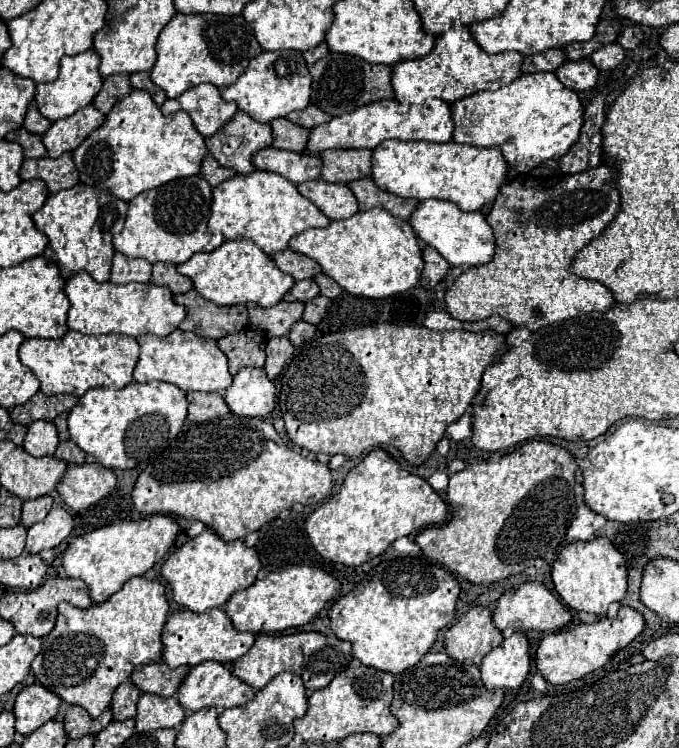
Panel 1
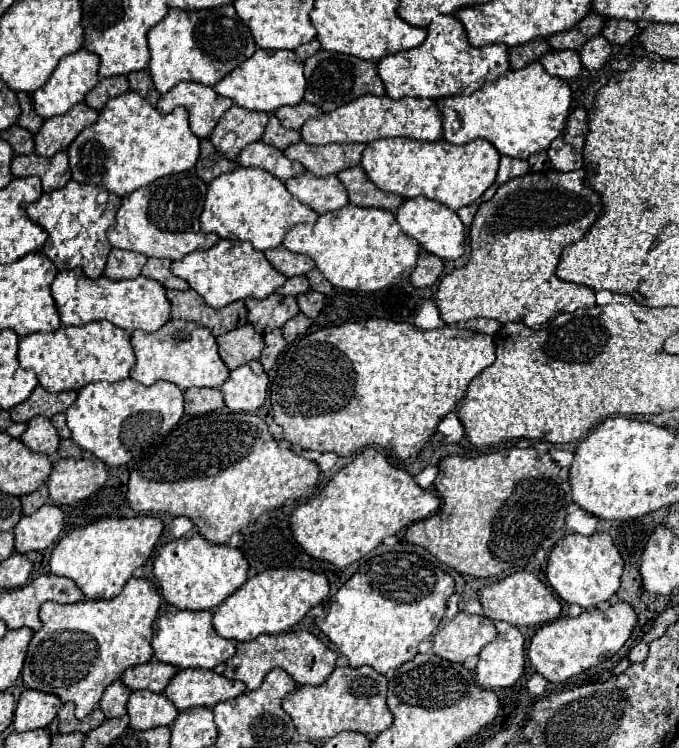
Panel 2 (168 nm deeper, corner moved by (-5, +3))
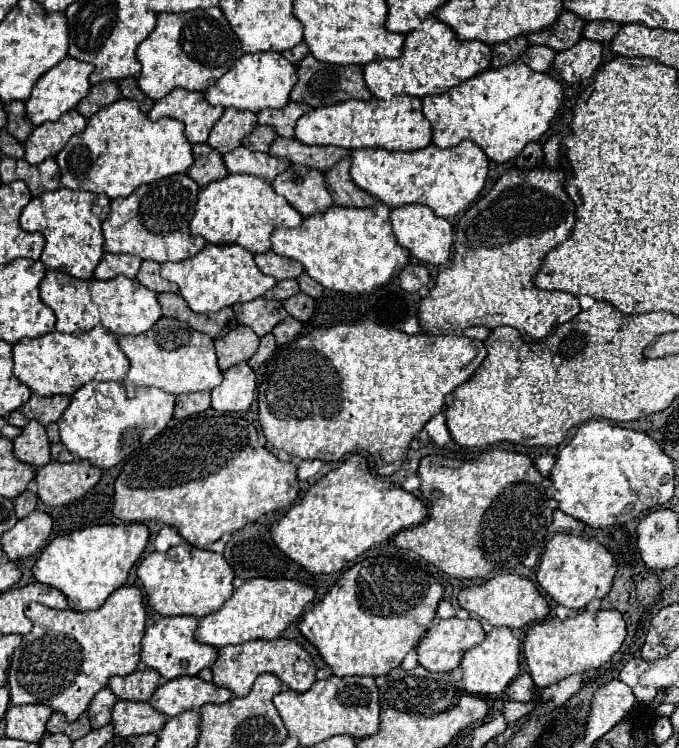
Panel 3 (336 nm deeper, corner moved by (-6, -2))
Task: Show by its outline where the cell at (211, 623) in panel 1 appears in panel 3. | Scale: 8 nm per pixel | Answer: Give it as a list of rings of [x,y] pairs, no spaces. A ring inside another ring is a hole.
[[[174,616],[174,618],[160,618],[152,626],[146,628],[142,638],[142,654],[140,660],[146,668],[156,670],[162,678],[172,680],[178,676],[197,676],[202,668],[208,668],[216,660],[216,648],[198,644],[194,640],[194,630],[198,620],[192,616]]]

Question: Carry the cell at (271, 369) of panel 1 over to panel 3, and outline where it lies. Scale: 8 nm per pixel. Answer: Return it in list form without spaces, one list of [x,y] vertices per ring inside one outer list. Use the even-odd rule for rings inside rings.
[[[266,334],[266,336],[262,336],[262,338],[260,338],[260,346],[258,346],[256,354],[254,354],[254,356],[248,360],[248,366],[256,370],[260,364],[264,364],[266,360],[270,360],[270,358],[272,358],[274,350],[276,350],[274,336],[272,336],[272,334]]]

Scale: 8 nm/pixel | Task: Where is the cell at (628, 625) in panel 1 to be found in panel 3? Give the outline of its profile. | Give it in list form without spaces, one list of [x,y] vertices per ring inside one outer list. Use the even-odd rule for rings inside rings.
[[[598,610],[598,612],[580,612],[566,620],[550,618],[536,622],[526,630],[522,644],[528,670],[536,688],[546,688],[556,684],[576,672],[586,672],[606,664],[622,646],[626,638],[626,624],[618,610]]]

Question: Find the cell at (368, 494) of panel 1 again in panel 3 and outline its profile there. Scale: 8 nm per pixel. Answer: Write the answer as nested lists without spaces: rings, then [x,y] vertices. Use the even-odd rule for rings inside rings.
[[[352,454],[338,468],[334,468],[326,476],[322,476],[304,494],[304,498],[298,504],[294,504],[290,510],[286,510],[284,516],[270,526],[270,534],[272,534],[274,544],[290,560],[300,564],[304,570],[308,570],[312,574],[332,574],[332,572],[340,572],[348,562],[358,558],[372,544],[380,544],[386,538],[398,534],[400,530],[420,524],[426,518],[426,514],[428,514],[428,510],[420,498],[394,486],[392,482],[384,482],[384,480],[374,478],[368,470],[364,456]]]

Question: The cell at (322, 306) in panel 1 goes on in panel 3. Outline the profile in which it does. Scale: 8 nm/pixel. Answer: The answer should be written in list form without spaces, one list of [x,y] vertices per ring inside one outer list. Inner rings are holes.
[[[298,292],[296,296],[284,300],[282,304],[284,304],[286,312],[290,316],[294,316],[296,320],[300,320],[300,322],[308,322],[312,312],[314,312],[314,300],[310,296],[304,296],[302,292]]]

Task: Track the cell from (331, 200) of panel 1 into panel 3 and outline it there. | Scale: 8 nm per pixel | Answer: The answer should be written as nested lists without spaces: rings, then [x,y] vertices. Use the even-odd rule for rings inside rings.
[[[290,164],[290,168],[276,176],[270,186],[298,212],[302,212],[302,216],[312,216],[314,212],[324,212],[332,206],[332,196],[324,184],[324,174],[316,168]]]

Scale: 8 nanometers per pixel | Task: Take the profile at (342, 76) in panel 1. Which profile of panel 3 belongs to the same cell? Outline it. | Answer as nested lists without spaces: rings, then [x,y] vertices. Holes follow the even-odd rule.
[[[308,54],[296,64],[296,72],[298,72],[298,80],[290,92],[292,102],[302,102],[302,104],[308,104],[310,108],[320,108],[320,106],[330,106],[350,98],[356,98],[356,100],[372,98],[370,90],[366,88],[360,66],[332,66],[332,64],[318,62],[312,54]]]

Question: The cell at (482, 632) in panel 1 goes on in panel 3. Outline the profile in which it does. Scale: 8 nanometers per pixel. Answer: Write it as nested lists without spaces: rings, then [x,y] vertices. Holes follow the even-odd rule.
[[[450,618],[426,630],[426,636],[418,642],[418,664],[430,672],[452,672],[466,650],[484,640],[480,620]]]

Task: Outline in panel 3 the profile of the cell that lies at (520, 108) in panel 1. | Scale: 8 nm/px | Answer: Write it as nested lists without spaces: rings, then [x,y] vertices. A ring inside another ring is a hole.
[[[514,62],[502,68],[488,68],[444,94],[422,98],[422,112],[432,124],[432,144],[438,148],[454,148],[468,138],[484,150],[488,160],[504,164],[516,158],[528,142],[540,142],[550,128],[550,120],[560,110],[562,98],[560,82]]]

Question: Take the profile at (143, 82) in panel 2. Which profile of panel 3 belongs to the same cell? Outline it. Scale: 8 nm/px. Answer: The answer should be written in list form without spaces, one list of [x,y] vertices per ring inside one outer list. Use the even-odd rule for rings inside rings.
[[[124,78],[124,80],[118,82],[118,86],[120,86],[122,96],[124,96],[124,98],[132,98],[132,100],[140,106],[140,110],[142,110],[144,114],[154,106],[154,100],[148,98],[148,96],[136,86],[136,78]]]

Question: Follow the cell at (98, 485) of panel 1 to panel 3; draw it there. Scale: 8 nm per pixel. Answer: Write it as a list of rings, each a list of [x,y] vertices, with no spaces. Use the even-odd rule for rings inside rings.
[[[52,460],[40,466],[34,476],[36,494],[46,506],[64,506],[94,488],[100,476],[102,470],[86,460],[74,460],[70,464]]]

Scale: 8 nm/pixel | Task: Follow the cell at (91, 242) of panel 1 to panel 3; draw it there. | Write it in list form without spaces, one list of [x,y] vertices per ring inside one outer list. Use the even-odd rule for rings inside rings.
[[[58,188],[38,198],[32,198],[28,206],[22,210],[20,228],[26,232],[42,232],[46,238],[46,246],[40,260],[48,270],[56,268],[82,280],[92,278],[94,268],[104,254],[102,218],[92,212],[94,204],[96,204],[96,194],[92,192],[84,190],[74,192],[70,188]]]

